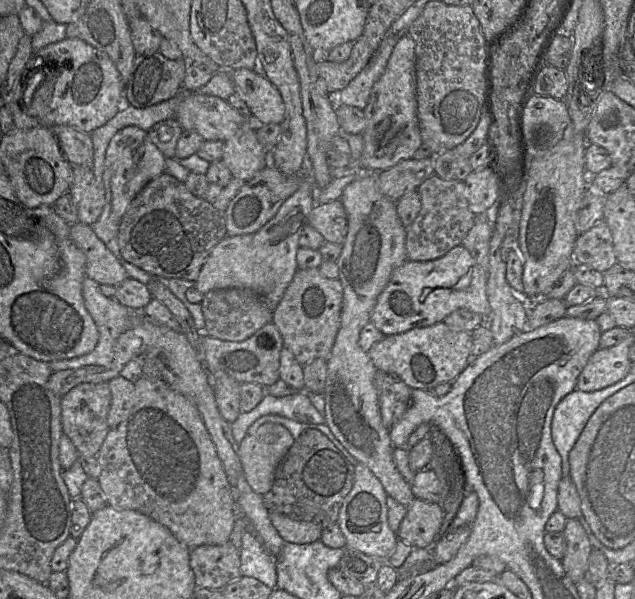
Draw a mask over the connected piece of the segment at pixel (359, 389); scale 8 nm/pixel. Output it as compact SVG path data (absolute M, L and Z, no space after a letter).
M364 173L348 184L340 201L345 209L348 230L336 264L343 288L340 327L328 358L327 377L322 393L325 400L324 420L335 438L360 463L366 465L381 481L388 496L404 506L415 496L411 484L398 471L393 461L394 446L381 417L374 366L367 352L359 346L363 327L370 321L377 298L393 271L406 260L407 229L403 226L396 202L383 195L376 173Z

